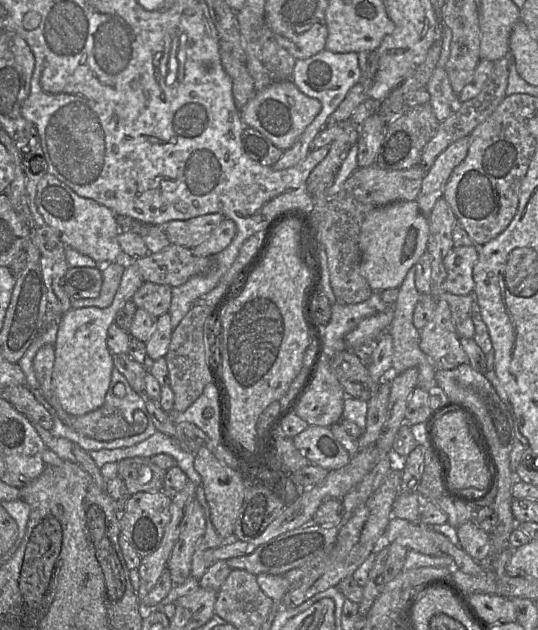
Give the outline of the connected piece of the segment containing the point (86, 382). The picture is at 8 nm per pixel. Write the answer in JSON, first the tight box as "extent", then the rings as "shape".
{"extent":[52,259,143,415],"shape":[[[125,259],[125,270],[110,306],[70,309],[59,320],[52,385],[62,408],[71,415],[84,415],[104,404],[114,368],[113,354],[107,346],[107,332],[117,311],[143,284],[134,259]]]}

